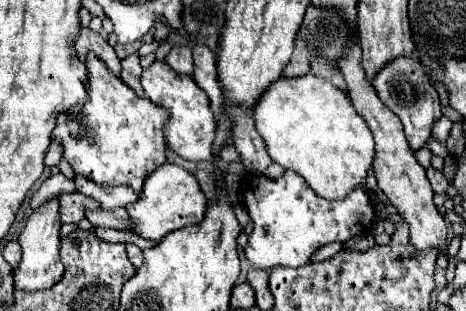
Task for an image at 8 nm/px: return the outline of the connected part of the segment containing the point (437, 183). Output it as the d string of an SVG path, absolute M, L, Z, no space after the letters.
M428 167L428 169L426 169L426 177L428 177L428 181L430 181L434 193L446 193L446 189L448 189L448 181L446 181L446 177L444 177L438 169Z

